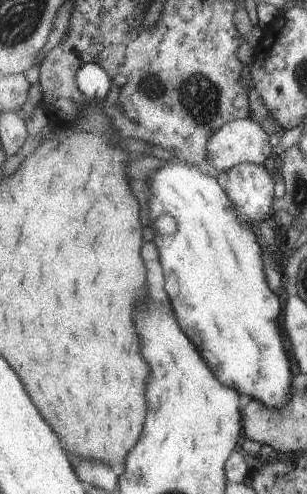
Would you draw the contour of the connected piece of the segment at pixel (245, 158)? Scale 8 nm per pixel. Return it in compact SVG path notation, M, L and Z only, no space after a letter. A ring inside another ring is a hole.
M239 118L222 125L208 141L208 169L227 173L239 164L267 164L272 161L274 146L269 140L269 133L253 118Z

